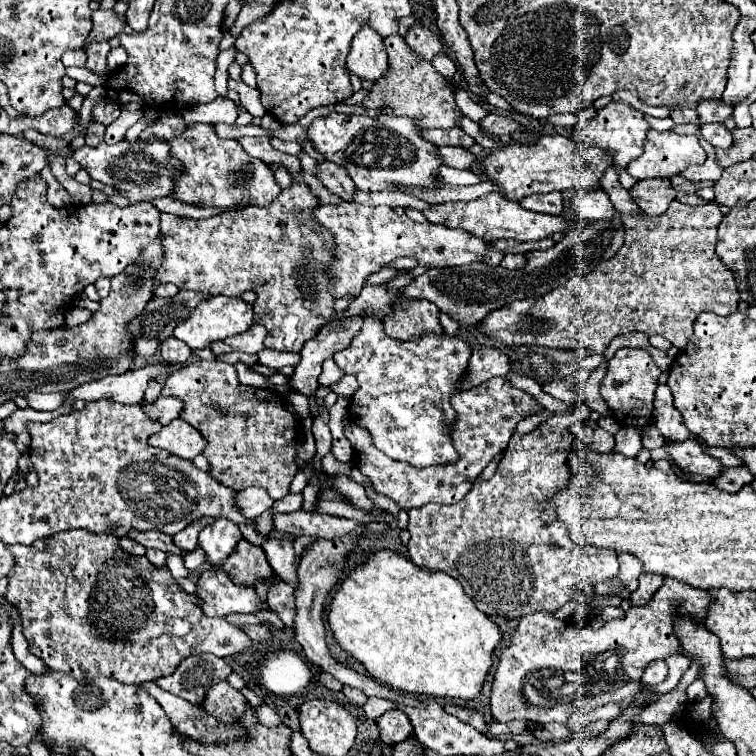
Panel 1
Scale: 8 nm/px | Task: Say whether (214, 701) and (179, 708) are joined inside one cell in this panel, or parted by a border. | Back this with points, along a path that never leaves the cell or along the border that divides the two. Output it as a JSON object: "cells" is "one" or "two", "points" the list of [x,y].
{"cells":"two","points":[[200,706],[209,715],[212,715],[217,721],[221,721],[221,723],[236,724],[236,722],[239,722]]}

